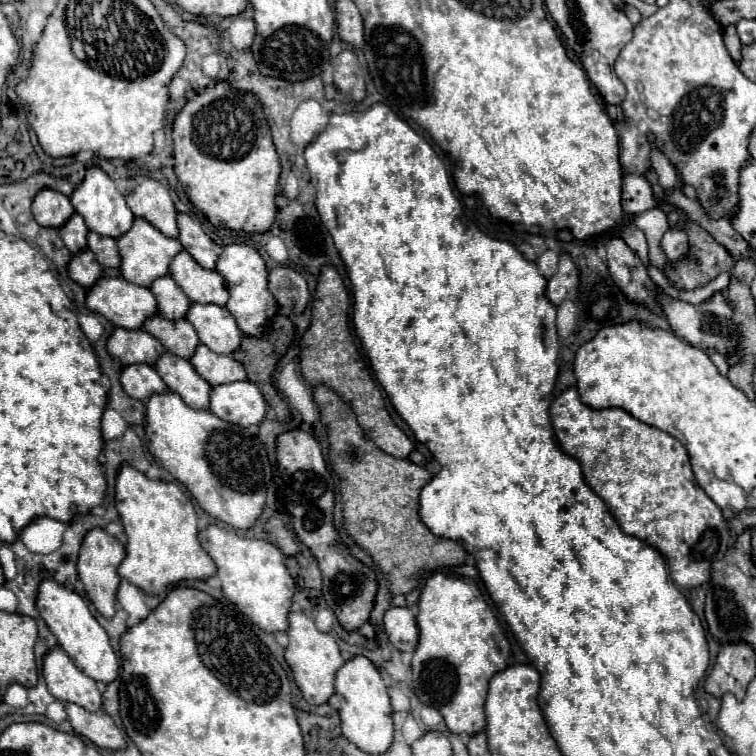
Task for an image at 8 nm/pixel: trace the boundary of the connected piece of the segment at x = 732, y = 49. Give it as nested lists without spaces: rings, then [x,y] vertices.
[[[726,26],[724,28],[724,44],[732,56],[734,62],[740,62],[742,60],[742,42],[738,38],[738,32],[736,32],[736,26]]]

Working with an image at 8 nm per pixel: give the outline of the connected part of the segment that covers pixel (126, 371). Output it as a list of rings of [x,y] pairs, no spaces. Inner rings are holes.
[[[130,364],[120,372],[124,392],[136,400],[146,400],[156,392],[164,392],[166,384],[150,364]]]

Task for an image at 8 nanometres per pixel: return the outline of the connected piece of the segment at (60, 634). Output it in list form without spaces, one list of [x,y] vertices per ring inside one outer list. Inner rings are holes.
[[[42,580],[38,586],[36,608],[40,610],[42,620],[48,624],[52,634],[58,638],[58,644],[66,650],[72,662],[90,678],[98,682],[112,682],[118,676],[118,658],[110,646],[106,630],[98,624],[98,620],[90,614],[86,602],[72,590],[60,586],[56,580]]]

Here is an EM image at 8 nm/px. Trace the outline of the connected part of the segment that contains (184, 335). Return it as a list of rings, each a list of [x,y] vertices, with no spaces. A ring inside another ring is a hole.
[[[156,314],[156,316],[150,316],[142,328],[150,332],[154,338],[158,338],[170,354],[176,354],[186,360],[192,356],[194,348],[200,344],[196,330],[186,318],[166,320],[160,314]]]

